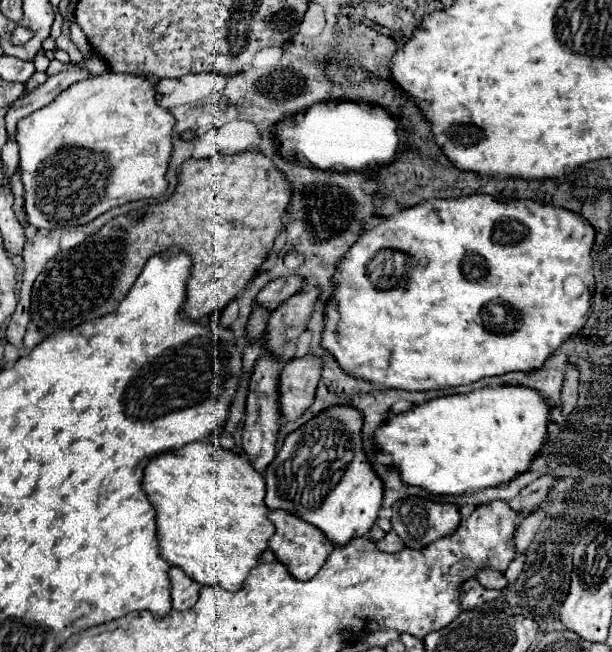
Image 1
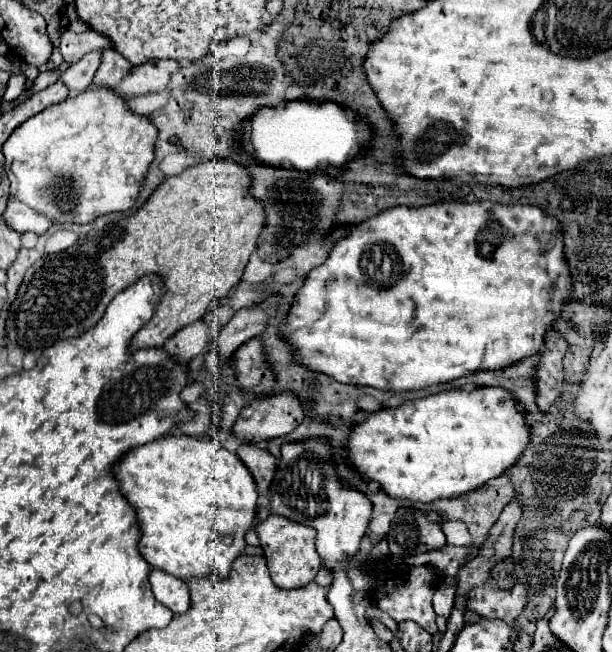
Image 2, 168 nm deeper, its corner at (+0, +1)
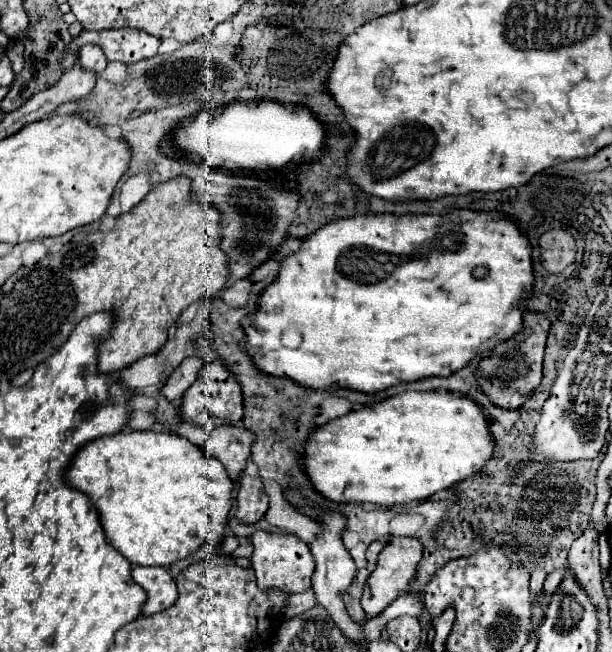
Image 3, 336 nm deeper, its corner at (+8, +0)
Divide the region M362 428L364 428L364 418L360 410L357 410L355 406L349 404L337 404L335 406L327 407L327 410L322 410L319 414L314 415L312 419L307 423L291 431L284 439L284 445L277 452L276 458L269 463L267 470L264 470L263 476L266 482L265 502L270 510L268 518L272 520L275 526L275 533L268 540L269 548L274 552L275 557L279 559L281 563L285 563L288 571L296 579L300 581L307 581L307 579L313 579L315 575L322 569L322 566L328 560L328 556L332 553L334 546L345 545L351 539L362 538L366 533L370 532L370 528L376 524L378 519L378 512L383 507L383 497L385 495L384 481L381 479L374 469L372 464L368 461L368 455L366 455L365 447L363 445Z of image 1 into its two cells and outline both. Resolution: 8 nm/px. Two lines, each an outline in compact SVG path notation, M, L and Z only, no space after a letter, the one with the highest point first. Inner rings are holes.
M349 404L327 407L291 431L263 476L268 509L292 512L324 532L333 545L362 538L383 507L384 481L368 461L363 445L364 418Z
M281 509L270 510L268 518L275 526L275 533L268 540L269 548L274 552L275 557L281 563L286 564L288 571L296 579L300 579L300 581L313 579L333 551L332 541L318 527L313 527L312 524L299 519L292 512Z

